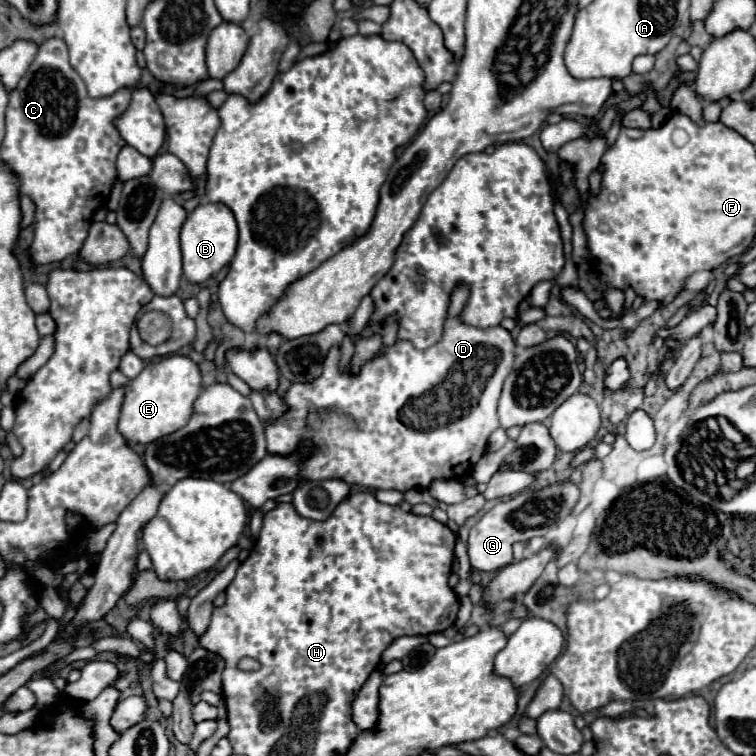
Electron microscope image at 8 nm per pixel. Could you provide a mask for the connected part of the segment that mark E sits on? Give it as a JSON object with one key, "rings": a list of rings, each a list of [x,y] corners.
{"rings":[[[169,355],[161,361],[149,363],[125,389],[125,401],[121,407],[117,429],[131,445],[147,445],[155,439],[171,435],[187,425],[199,391],[201,373],[189,357]]]}

